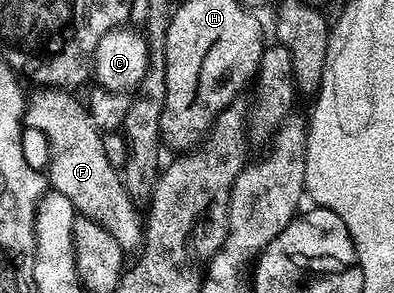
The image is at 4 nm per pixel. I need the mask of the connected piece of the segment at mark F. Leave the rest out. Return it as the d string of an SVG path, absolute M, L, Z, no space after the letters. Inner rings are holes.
M42 89L39 92L39 102L31 101L24 109L24 125L28 129L35 129L45 136L52 154L57 158L53 163L47 178L50 187L61 192L63 196L68 196L76 211L82 216L93 219L94 222L102 224L110 235L118 242L118 246L124 250L127 246L136 243L136 239L143 239L145 224L142 215L137 214L136 203L125 189L122 177L118 169L105 160L103 137L100 131L93 125L86 107L82 101L75 99L75 96L68 91Z

